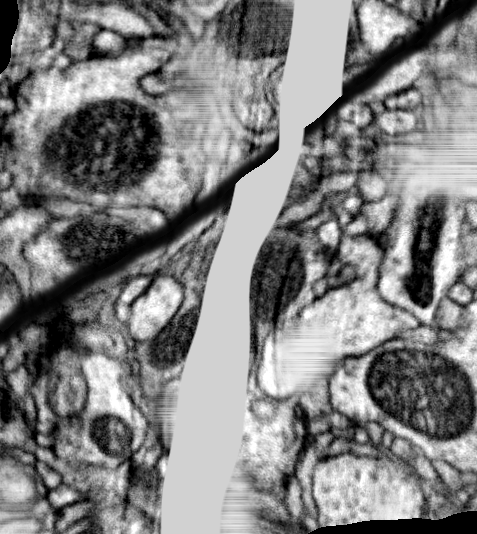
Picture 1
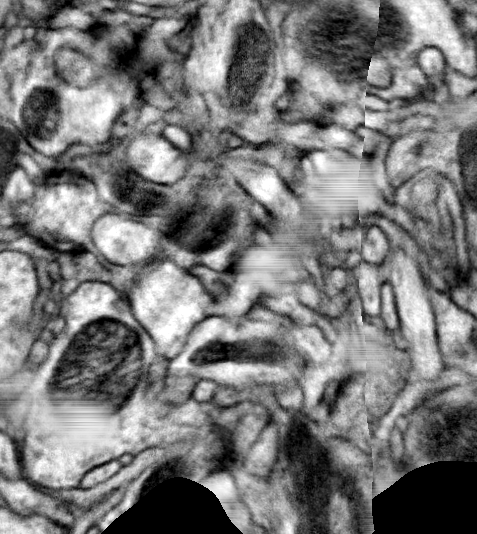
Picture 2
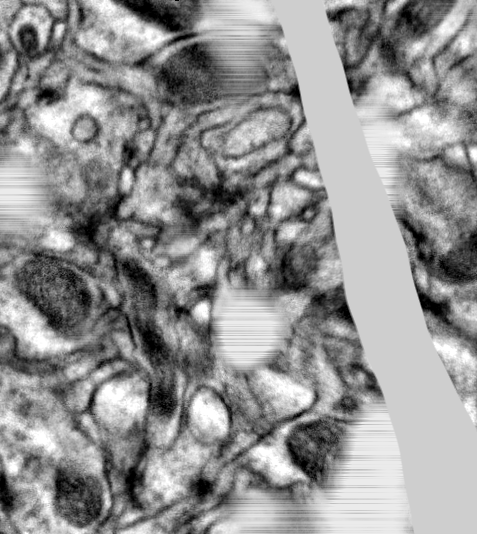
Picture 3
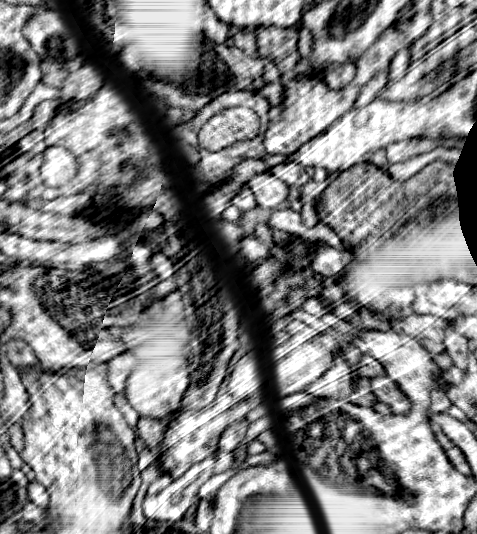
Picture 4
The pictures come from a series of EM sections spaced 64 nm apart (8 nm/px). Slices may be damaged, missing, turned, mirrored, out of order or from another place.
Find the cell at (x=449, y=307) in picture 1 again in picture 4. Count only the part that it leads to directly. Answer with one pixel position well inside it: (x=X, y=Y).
(x=386, y=391)

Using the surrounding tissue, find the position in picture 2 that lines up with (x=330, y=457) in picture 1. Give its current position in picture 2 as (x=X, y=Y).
(x=35, y=273)

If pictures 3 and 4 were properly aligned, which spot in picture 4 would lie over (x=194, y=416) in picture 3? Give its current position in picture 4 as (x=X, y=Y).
(x=232, y=383)

